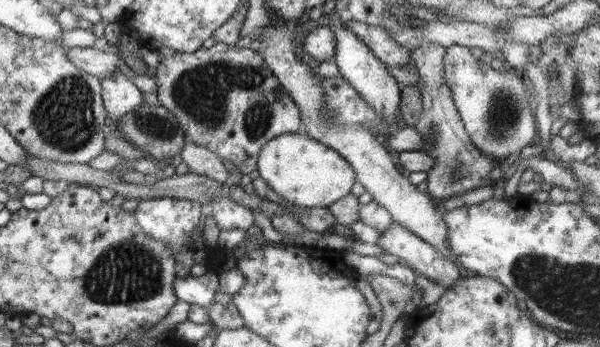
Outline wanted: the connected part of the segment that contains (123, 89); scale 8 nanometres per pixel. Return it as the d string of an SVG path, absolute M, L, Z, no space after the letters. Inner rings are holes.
M119 69L113 73L113 76L102 78L101 86L103 105L113 121L117 121L119 117L134 111L144 103L142 91Z

